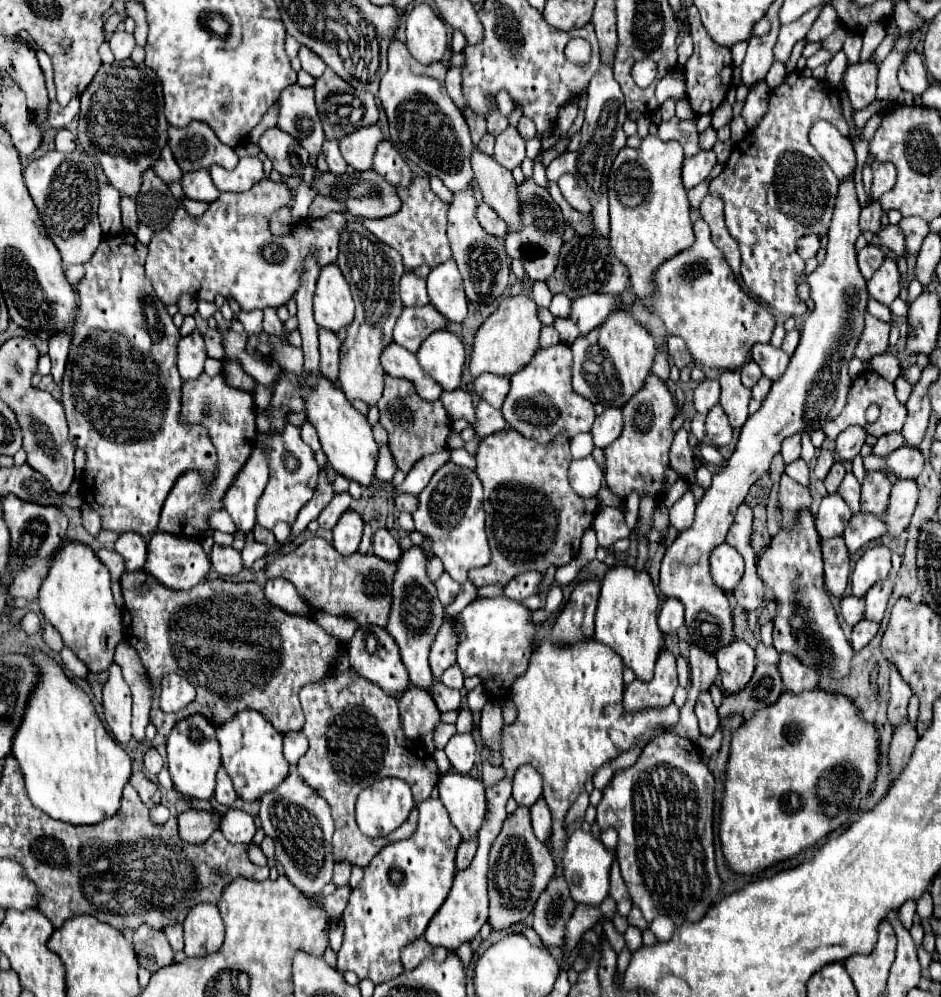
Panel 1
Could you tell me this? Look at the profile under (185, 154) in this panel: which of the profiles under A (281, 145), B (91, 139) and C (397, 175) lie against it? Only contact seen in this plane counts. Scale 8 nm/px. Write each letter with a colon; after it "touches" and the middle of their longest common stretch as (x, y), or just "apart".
A: apart
B: touches (167, 135)
C: apart

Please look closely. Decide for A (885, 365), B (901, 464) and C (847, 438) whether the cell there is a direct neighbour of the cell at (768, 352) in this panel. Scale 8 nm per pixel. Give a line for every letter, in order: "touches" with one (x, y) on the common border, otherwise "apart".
A: apart
B: apart
C: apart

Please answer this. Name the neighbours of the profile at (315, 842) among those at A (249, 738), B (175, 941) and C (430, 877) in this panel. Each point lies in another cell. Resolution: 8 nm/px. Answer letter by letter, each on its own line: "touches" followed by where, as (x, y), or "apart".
A: touches (277, 786)
B: apart
C: apart

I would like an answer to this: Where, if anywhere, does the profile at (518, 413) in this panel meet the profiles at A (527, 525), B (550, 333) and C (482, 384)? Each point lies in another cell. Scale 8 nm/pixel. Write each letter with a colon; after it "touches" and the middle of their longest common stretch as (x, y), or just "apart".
A: touches (536, 440)
B: touches (550, 346)
C: touches (507, 394)

